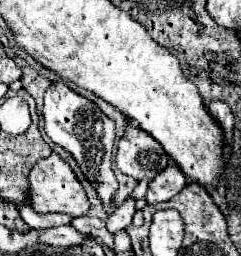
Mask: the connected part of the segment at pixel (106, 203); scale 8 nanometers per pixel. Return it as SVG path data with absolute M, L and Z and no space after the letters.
M54 83L54 87L46 89L44 95L44 131L50 137L52 143L64 147L80 165L80 171L84 177L94 183L96 195L102 201L104 211L110 215L112 213L112 199L118 191L118 181L112 171L112 147L116 139L116 129L114 121L108 119L96 103L90 99L74 93L72 89L66 87L66 83Z

